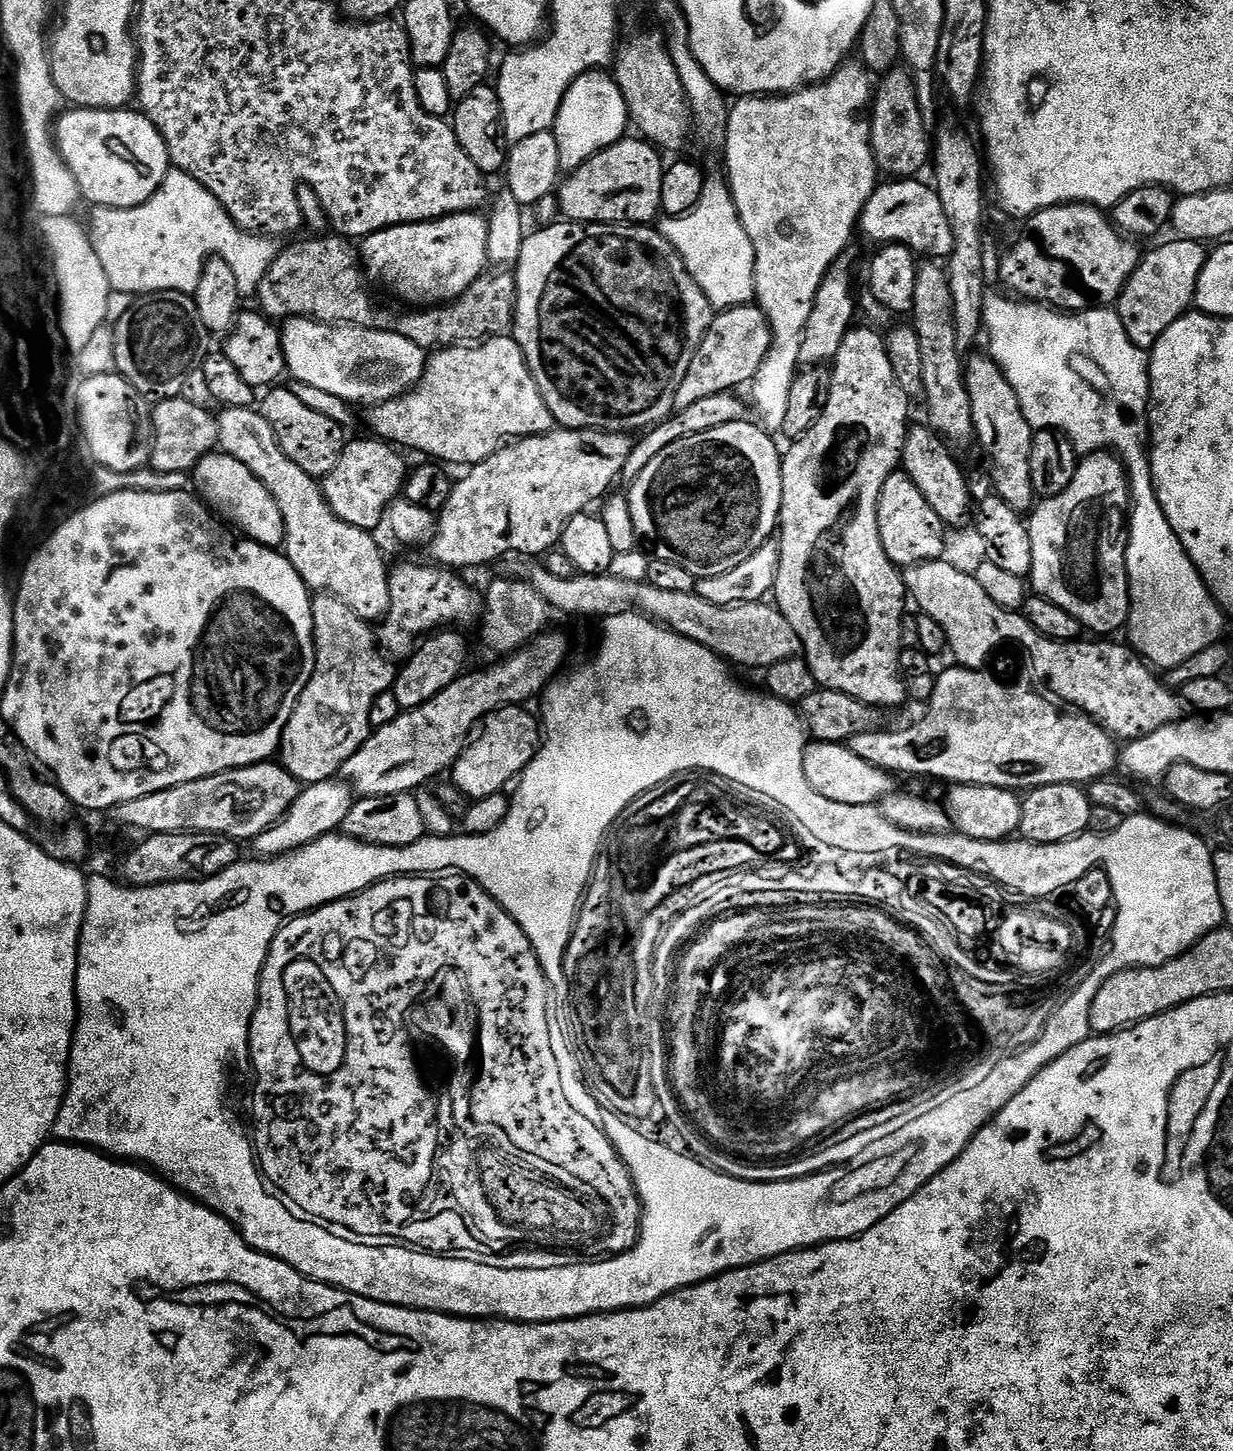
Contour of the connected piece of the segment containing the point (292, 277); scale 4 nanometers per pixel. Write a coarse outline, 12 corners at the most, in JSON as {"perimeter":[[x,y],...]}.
{"perimeter":[[339,234],[277,251],[269,318],[397,332],[436,350],[505,335],[516,278],[488,270],[456,300],[391,312]]}

